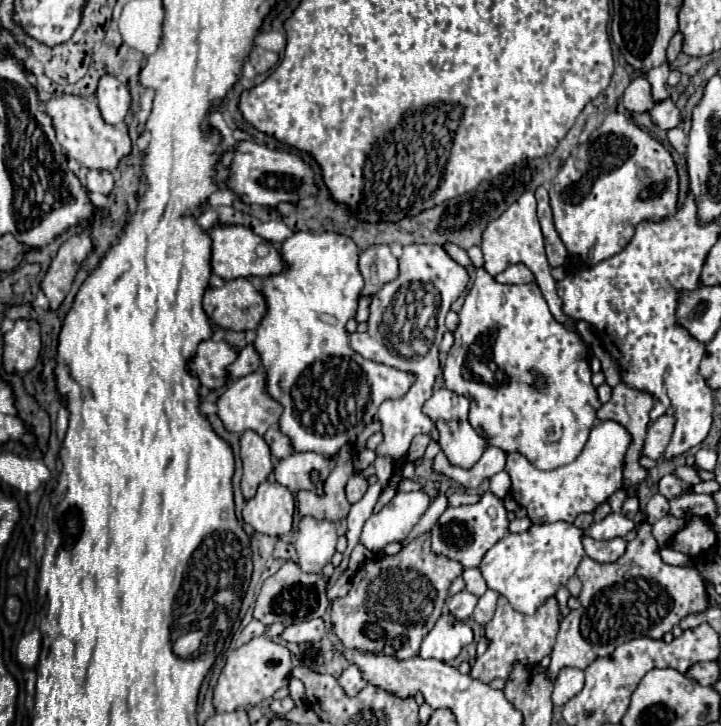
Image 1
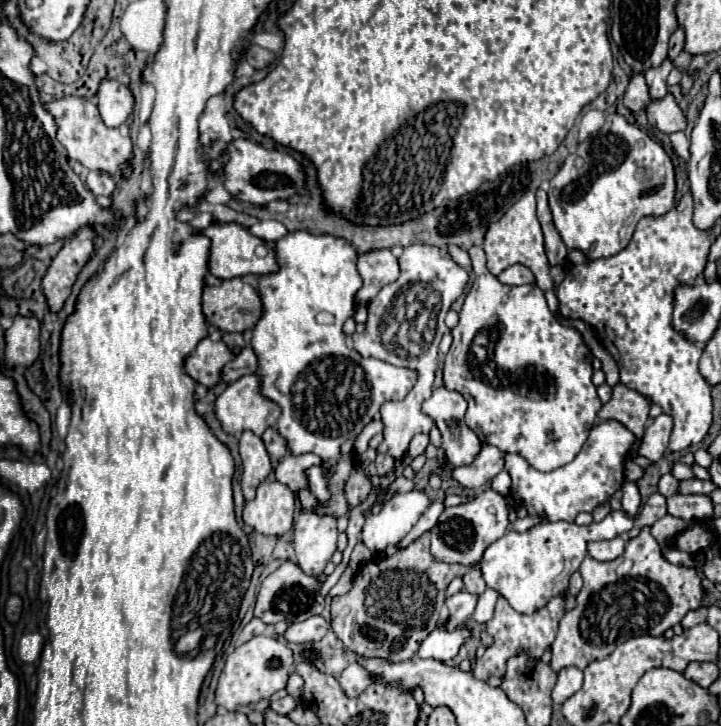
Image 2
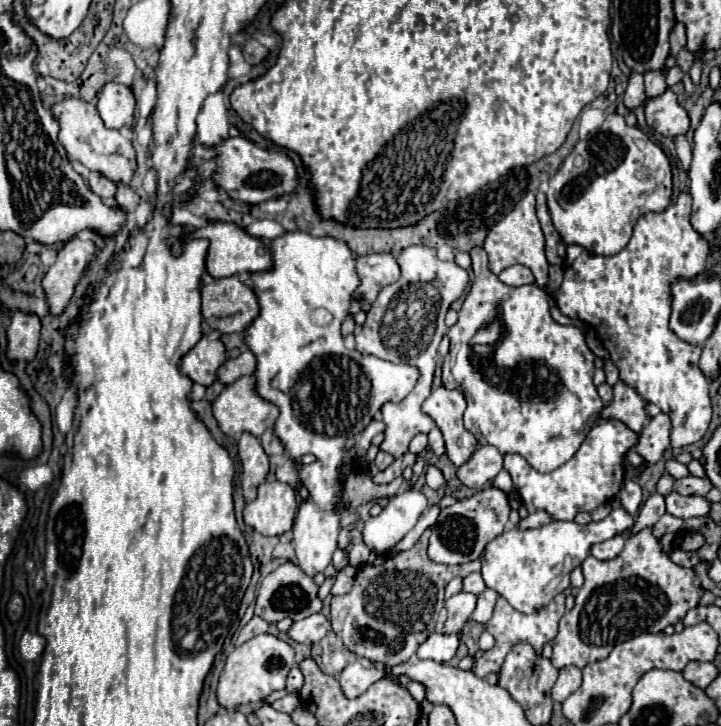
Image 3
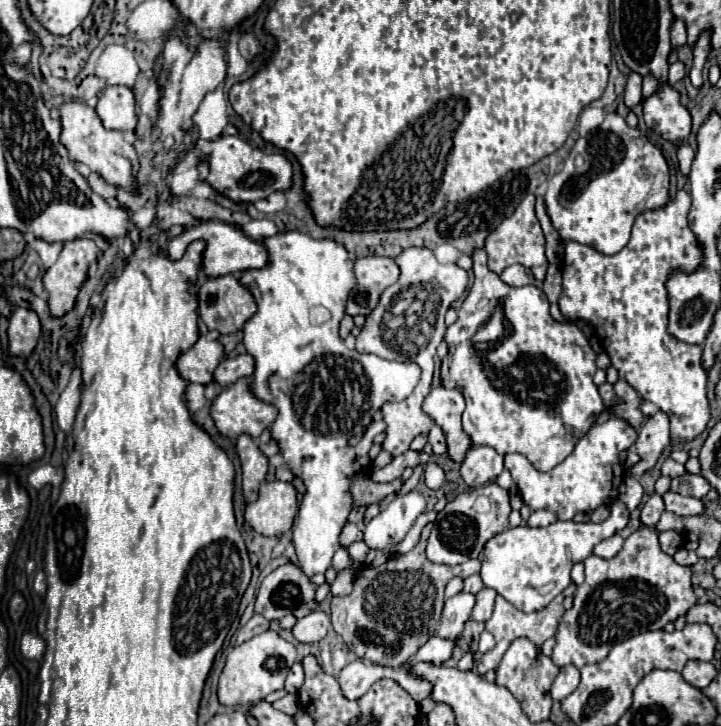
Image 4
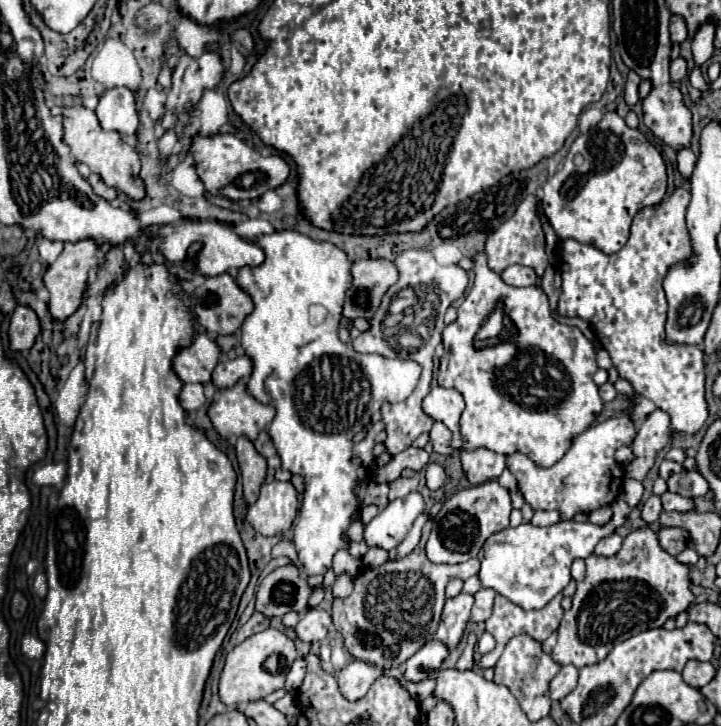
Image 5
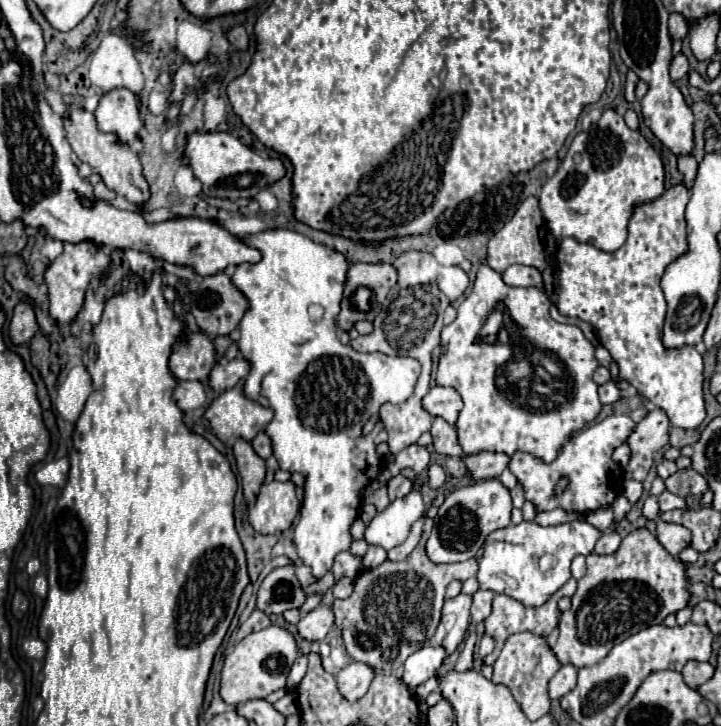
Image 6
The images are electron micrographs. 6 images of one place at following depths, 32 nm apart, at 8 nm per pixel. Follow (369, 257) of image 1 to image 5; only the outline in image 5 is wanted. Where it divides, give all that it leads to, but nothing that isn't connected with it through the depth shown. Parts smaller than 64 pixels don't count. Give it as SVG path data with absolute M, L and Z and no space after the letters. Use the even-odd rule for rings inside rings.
M358 260L352 266L352 288L346 294L346 302L344 302L344 316L346 318L366 318L370 320L376 312L376 308L380 306L380 300L384 296L384 292L398 280L398 268L394 266L394 262L390 260Z

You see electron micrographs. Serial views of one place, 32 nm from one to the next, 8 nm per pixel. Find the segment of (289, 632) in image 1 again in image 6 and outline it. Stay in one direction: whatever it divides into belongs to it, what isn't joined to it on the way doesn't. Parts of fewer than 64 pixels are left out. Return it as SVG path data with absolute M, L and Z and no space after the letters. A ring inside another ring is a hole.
M318 606L314 608L312 612L308 612L306 616L300 618L298 622L298 634L308 640L308 642L314 642L314 640L324 640L328 630L332 628L334 624L334 616L332 616L332 610L326 608L326 606Z

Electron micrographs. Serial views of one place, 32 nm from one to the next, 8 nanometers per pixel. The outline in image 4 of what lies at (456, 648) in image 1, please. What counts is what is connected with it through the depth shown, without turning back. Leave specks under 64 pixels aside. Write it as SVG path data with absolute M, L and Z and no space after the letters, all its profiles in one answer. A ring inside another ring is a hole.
M430 636L428 642L416 652L414 662L434 662L434 664L442 664L446 660L450 660L452 652L456 648L456 640L448 640L448 638L440 638L440 636Z

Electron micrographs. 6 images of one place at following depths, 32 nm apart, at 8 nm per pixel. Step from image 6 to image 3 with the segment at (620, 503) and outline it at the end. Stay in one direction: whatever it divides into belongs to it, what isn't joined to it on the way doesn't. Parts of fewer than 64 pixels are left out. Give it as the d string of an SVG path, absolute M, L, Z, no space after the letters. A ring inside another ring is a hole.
M620 506L602 522L590 522L586 526L576 522L550 522L530 530L512 528L486 546L482 556L482 578L486 586L504 596L512 608L522 614L532 614L570 586L572 570L590 554L592 544L614 538L616 534L630 530L632 524L632 516Z

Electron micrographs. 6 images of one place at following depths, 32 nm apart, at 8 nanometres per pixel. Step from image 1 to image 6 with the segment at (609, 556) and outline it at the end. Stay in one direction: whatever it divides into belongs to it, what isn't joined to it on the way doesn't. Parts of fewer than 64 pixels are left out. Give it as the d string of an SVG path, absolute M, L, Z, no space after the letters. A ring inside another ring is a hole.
M606 532L598 542L596 542L596 548L594 548L594 552L596 554L612 554L612 552L616 552L616 548L620 546L620 542L622 542L622 538L620 538L620 534L618 532Z

